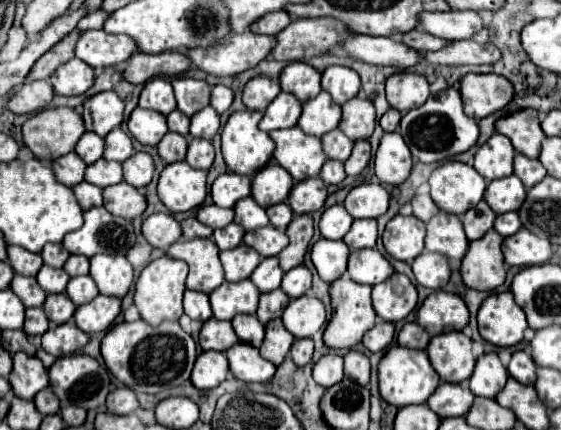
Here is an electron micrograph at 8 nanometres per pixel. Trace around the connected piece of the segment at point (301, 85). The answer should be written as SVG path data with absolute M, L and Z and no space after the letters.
M302 61L290 63L282 69L280 87L282 87L282 91L292 93L294 97L298 97L304 103L322 91L320 89L320 71L316 71L312 65L302 63Z

